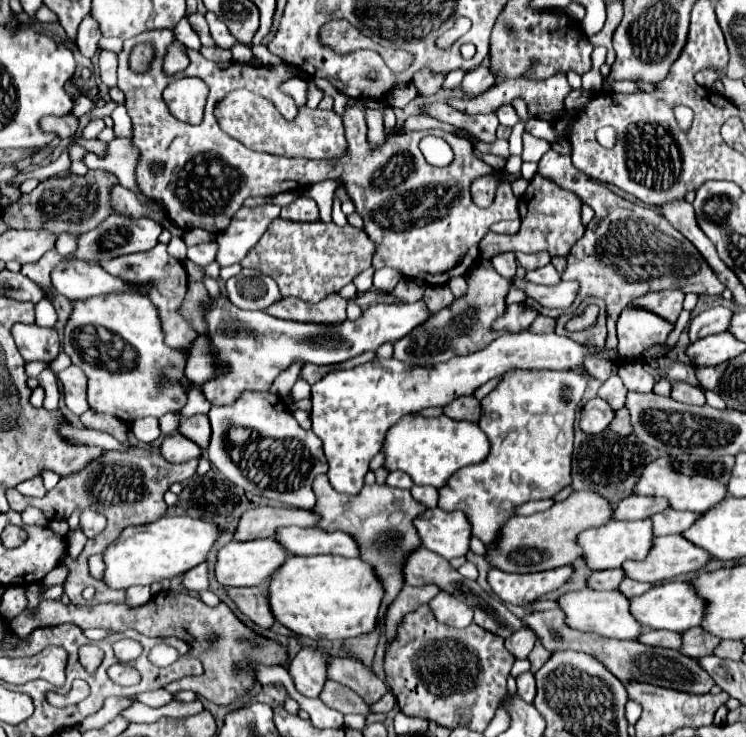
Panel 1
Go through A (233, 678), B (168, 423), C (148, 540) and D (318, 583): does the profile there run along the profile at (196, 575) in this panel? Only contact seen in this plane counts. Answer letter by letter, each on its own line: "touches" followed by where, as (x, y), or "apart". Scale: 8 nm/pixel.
A: touches (190, 593)
B: apart
C: touches (192, 567)
D: apart

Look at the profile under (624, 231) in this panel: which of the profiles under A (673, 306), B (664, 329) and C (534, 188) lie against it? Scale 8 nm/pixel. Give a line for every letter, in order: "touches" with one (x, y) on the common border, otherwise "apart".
A: touches (658, 291)
B: touches (616, 324)
C: touches (560, 187)

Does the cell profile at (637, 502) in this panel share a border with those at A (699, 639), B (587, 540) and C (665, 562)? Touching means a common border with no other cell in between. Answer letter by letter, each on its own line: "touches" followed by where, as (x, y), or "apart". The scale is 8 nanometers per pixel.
A: apart
B: touches (630, 519)
C: apart

